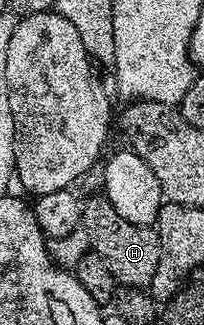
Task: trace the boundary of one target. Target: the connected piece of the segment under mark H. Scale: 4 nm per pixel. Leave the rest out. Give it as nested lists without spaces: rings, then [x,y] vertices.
[[[101,192],[84,199],[81,221],[84,230],[89,234],[92,253],[103,256],[103,260],[107,260],[107,268],[111,268],[111,276],[115,276],[115,280],[122,287],[149,288],[151,286],[160,256],[160,240],[156,229],[136,226],[123,220],[119,212],[111,208],[109,199]]]

